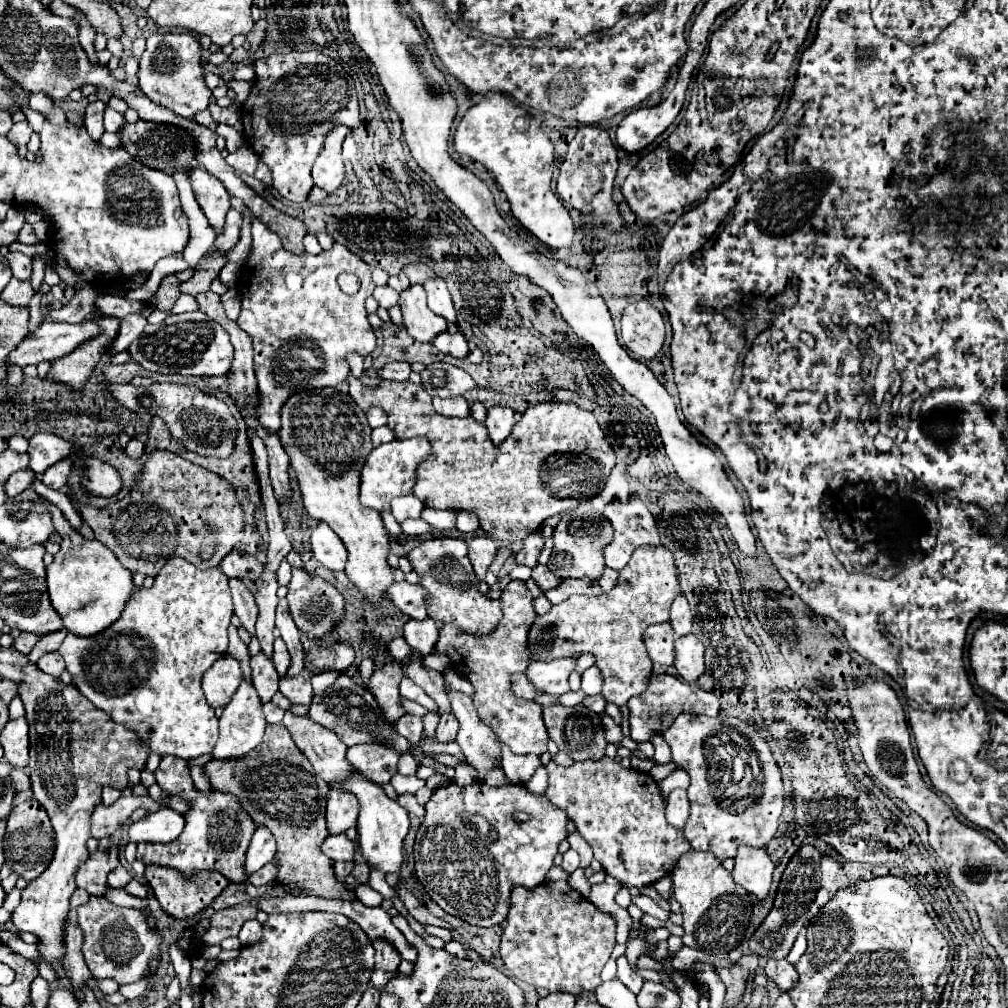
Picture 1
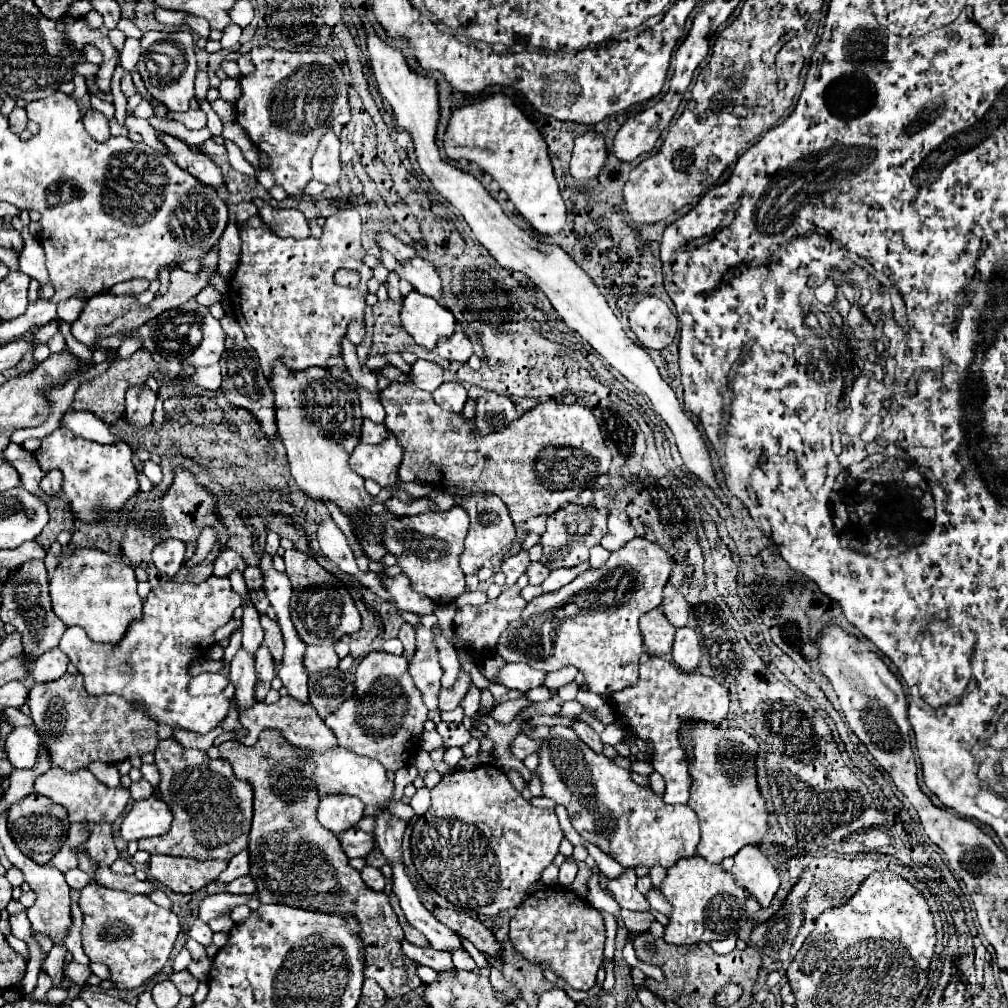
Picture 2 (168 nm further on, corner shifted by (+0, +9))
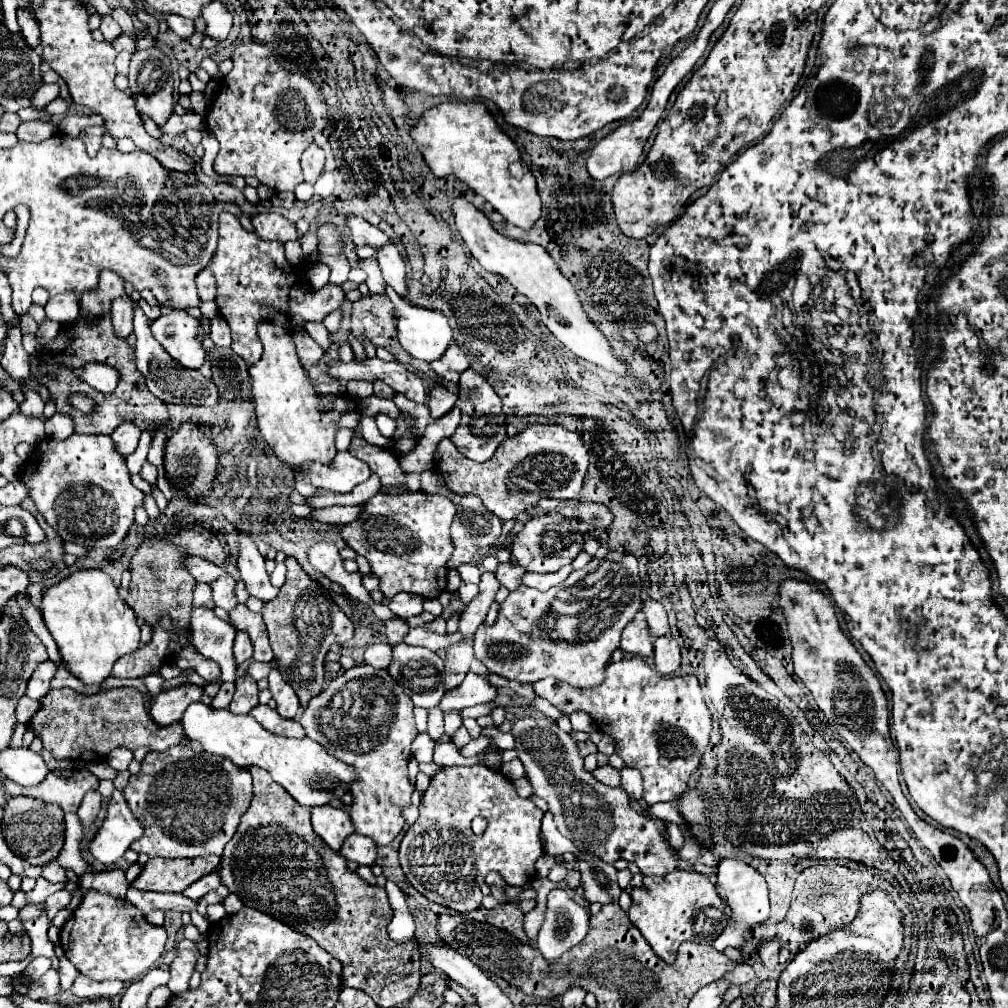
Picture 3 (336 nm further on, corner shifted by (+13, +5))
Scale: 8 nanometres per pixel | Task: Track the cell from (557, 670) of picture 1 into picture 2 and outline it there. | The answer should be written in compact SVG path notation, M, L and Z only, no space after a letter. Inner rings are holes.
M507 664L499 672L497 680L499 680L499 684L503 684L511 690L527 692L531 688L543 686L545 676L547 676L547 672L541 672L537 668L529 668L529 664Z

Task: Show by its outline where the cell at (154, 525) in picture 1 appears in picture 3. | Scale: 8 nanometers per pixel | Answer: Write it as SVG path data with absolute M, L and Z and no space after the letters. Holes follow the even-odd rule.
M144 540L136 550L132 558L132 582L126 594L126 604L132 606L136 616L148 626L156 624L156 616L160 616L160 612L168 612L176 624L188 624L188 610L192 610L192 590L196 580L188 576L184 558L184 552L170 540Z

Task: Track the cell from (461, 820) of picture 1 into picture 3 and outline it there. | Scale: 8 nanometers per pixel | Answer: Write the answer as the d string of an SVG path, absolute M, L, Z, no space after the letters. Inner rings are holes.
M486 766L442 768L436 776L432 776L430 788L422 794L418 820L404 834L404 840L400 844L400 866L408 882L428 900L448 906L454 912L470 912L476 910L482 902L480 886L484 884L484 878L490 870L500 872L500 876L510 886L522 886L536 878L534 864L544 854L540 840L540 822L542 810L530 798L520 798L512 782L504 778L502 772ZM476 816L482 816L488 822L488 828L482 836L476 836L470 828Z

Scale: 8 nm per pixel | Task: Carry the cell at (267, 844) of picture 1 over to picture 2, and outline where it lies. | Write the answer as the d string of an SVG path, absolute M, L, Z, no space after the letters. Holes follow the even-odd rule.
M247 848L231 858L229 866L221 872L221 878L217 878L217 880L219 882L233 882L235 878L245 876L245 874L249 874L249 852L247 852Z

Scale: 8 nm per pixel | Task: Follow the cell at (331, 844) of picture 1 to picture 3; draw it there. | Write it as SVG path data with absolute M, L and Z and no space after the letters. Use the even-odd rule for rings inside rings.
M352 834L346 838L340 856L344 856L350 862L372 866L376 862L376 844L370 838L364 838L360 834Z

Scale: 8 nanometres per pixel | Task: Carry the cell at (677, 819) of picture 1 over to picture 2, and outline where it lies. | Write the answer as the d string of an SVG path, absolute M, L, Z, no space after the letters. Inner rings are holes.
M651 656L647 662L643 662L639 666L639 682L631 688L627 688L627 710L629 712L641 712L641 714L629 714L629 722L631 724L637 724L643 722L643 736L639 736L641 740L651 740L655 744L655 772L659 772L665 782L667 782L667 788L665 788L665 794L663 794L663 800L667 804L687 804L689 800L689 772L687 772L687 760L685 760L685 750L681 748L679 740L677 740L677 732L679 732L679 722L681 720L709 720L709 722L715 722L719 724L725 716L727 716L727 708L729 704L729 696L727 696L727 690L717 684L713 678L709 676L703 676L703 674L697 674L697 672L681 672L677 666L673 666L671 662L667 662L665 658L659 658L659 656Z

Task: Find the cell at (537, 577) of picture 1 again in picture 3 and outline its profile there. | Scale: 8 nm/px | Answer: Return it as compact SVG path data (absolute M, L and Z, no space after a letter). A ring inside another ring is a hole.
M498 564L494 576L498 578L498 582L502 586L506 586L508 590L516 590L520 586L520 580L524 576L524 568L514 566L514 564Z

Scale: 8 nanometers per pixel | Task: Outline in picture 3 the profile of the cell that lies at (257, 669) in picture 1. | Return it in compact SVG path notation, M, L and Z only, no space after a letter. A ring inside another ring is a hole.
M242 676L236 680L236 692L228 710L232 714L248 714L254 706L258 706L258 686L254 680Z

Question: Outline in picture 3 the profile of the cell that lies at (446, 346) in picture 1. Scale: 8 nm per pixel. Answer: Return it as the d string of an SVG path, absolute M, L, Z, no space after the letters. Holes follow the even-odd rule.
M452 344L452 346L446 350L444 358L432 362L430 366L432 366L432 370L434 370L440 378L444 378L444 380L448 380L448 382L452 382L452 384L458 384L460 374L470 368L470 362L468 362L466 354L464 354L456 344Z

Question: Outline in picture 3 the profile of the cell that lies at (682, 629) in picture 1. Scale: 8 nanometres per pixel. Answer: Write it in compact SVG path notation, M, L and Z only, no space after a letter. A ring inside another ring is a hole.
M646 600L644 608L642 608L646 622L648 622L648 630L652 638L660 638L660 636L668 636L670 634L670 626L668 626L668 616L666 610L660 602L656 600Z

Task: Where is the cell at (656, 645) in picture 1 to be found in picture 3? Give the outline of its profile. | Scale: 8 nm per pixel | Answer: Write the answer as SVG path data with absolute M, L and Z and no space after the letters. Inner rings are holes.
M632 620L622 632L622 650L634 656L652 656L652 640L644 620Z

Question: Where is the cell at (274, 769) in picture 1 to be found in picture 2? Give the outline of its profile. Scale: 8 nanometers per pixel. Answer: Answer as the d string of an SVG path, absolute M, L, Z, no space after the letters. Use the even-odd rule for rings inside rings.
M263 730L263 732L259 734L259 740L257 740L255 746L245 746L245 744L241 744L241 742L235 742L235 740L223 742L223 744L219 746L219 752L221 752L221 758L227 760L227 762L231 764L233 774L235 774L235 776L245 776L245 780L249 780L249 784L251 784L251 788L253 788L253 796L255 796L253 802L255 802L255 806L253 806L253 828L251 828L251 834L249 834L249 854L251 854L251 872L249 872L249 874L251 874L251 876L255 878L255 882L257 882L257 892L259 892L259 896L261 896L261 902L265 902L265 904L297 906L297 908L319 910L319 912L353 912L353 914L357 916L359 924L361 924L361 940L365 942L365 950L367 950L367 954L365 954L365 976L367 976L367 978L373 978L373 980L385 990L385 996L387 996L387 998L403 996L403 994L411 992L413 988L421 986L421 980L419 980L419 976L415 974L417 962L409 960L409 958L401 952L403 932L401 932L397 914L395 914L395 912L391 910L391 906L389 906L389 898L387 898L385 894L381 894L381 892L371 890L371 888L361 880L359 870L355 870L355 868L351 868L351 866L347 864L347 856L345 856L345 852L341 850L341 844L339 844L337 836L335 836L333 832L329 832L327 828L323 828L323 826L319 824L319 820L317 820L317 806L319 806L319 800L321 800L321 798L317 796L317 790L313 788L313 764L309 764L309 760L303 760L303 758L299 756L299 748L297 748L297 746L291 746L291 744L289 744L279 732L275 732L275 730Z

